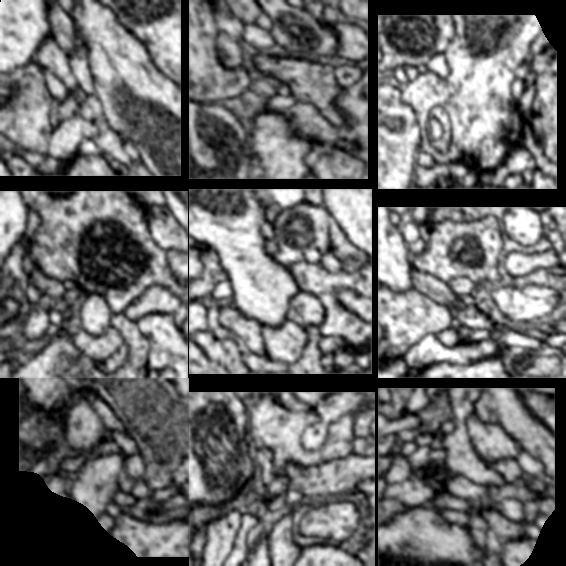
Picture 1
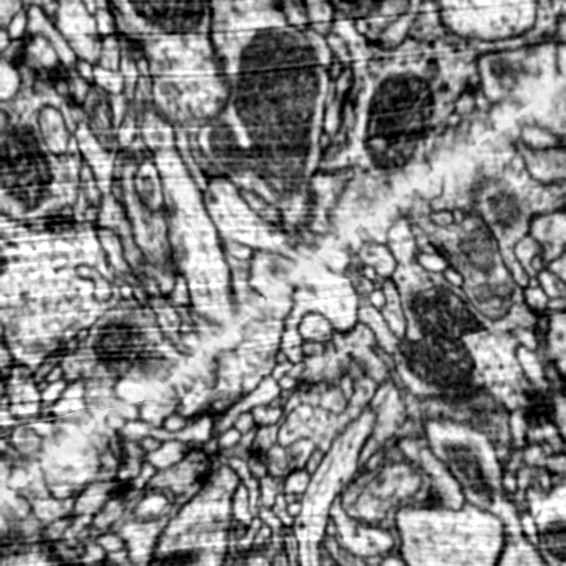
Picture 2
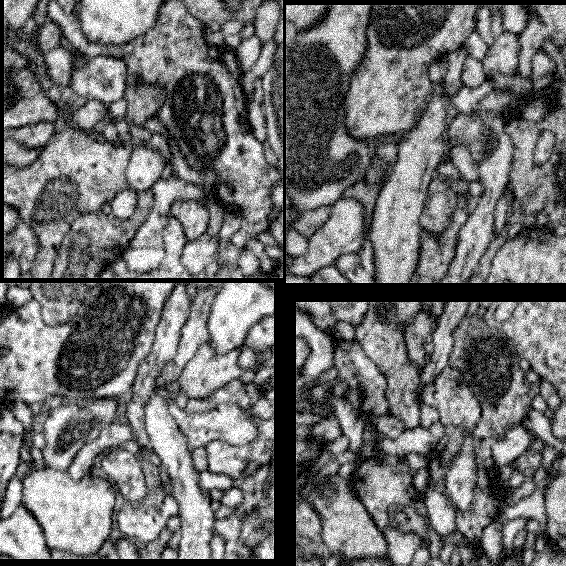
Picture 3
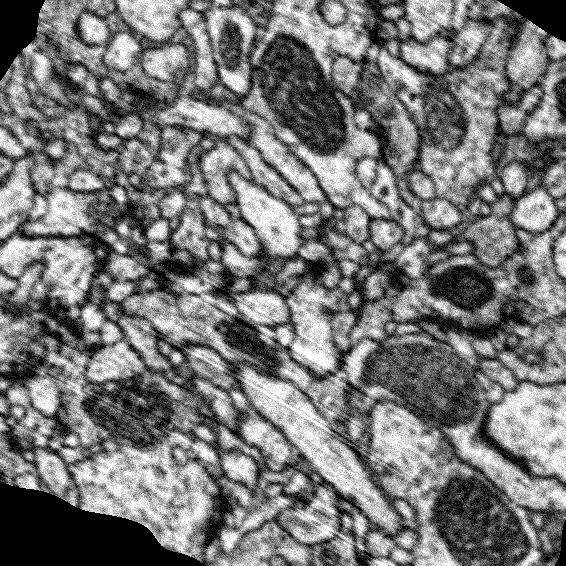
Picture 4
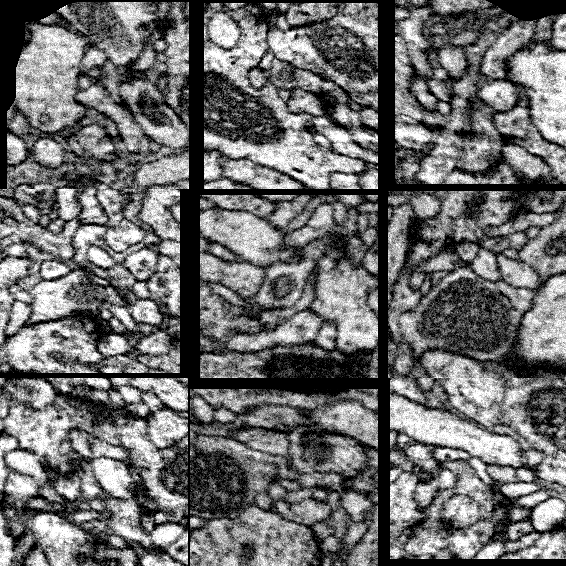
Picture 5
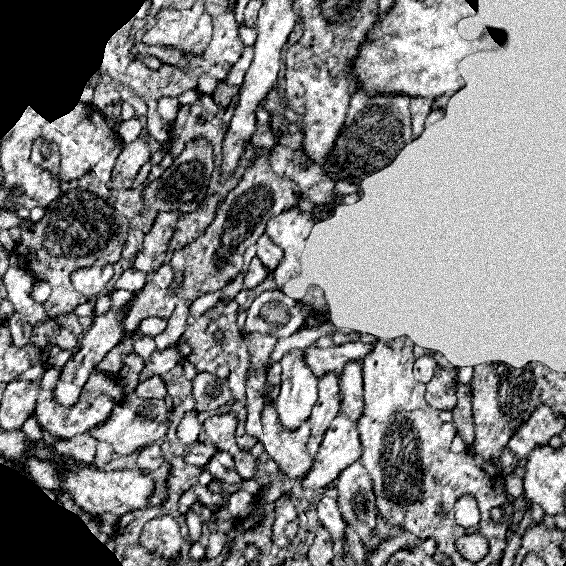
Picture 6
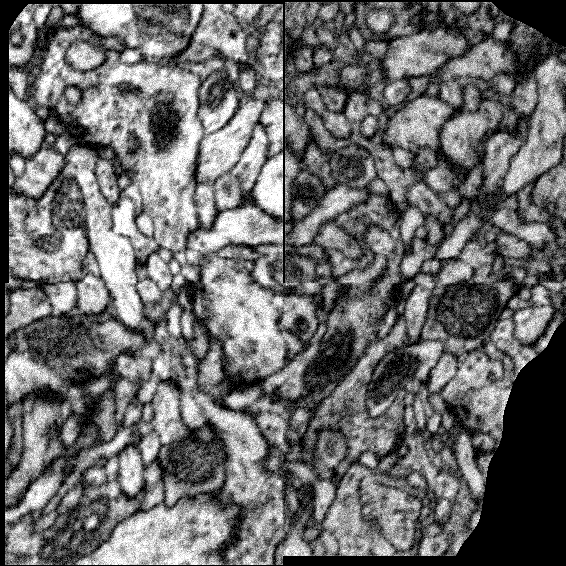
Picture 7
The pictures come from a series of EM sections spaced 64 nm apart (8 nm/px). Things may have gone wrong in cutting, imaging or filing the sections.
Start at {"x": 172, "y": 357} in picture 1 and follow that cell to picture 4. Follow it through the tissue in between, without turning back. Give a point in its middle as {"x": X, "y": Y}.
{"x": 292, "y": 92}

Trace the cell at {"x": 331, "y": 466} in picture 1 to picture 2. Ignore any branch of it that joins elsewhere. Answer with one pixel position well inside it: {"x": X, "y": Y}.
{"x": 389, "y": 413}

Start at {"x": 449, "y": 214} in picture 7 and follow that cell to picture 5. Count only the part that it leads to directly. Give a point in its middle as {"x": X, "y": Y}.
{"x": 144, "y": 311}

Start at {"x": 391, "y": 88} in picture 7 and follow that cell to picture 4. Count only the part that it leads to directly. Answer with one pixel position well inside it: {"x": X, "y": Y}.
{"x": 83, "y": 180}

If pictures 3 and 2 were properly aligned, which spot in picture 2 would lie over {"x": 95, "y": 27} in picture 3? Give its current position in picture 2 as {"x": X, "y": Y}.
{"x": 524, "y": 26}

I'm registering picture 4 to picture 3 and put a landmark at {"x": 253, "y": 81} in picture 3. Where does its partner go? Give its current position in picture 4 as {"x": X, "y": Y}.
{"x": 460, "y": 343}

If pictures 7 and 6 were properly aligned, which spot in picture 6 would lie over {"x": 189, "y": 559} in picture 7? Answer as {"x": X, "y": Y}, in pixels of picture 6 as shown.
{"x": 388, "y": 46}

